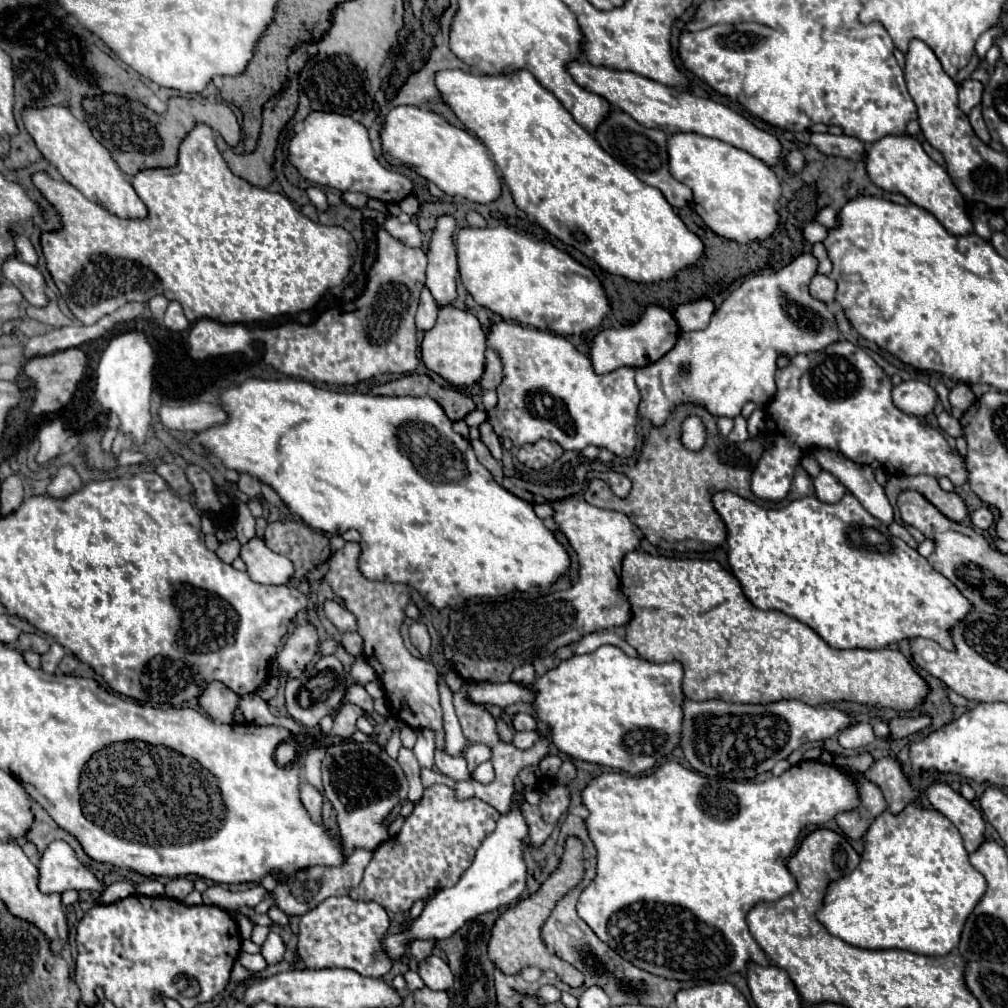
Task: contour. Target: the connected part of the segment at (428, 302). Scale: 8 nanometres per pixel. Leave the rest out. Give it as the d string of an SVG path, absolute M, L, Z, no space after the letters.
M422 289L422 295L420 295L420 305L418 305L418 313L416 313L416 327L420 331L428 331L434 327L434 321L436 321L436 315L438 315L438 303L434 301L430 289Z

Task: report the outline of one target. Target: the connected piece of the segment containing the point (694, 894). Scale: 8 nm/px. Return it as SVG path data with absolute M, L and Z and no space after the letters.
M666 761L662 763L656 771L650 775L640 775L632 777L628 773L602 773L594 777L584 789L582 789L582 803L590 811L586 817L586 829L588 835L596 847L596 877L592 883L582 891L578 899L578 915L588 923L588 927L606 943L610 945L620 957L626 961L634 963L636 967L660 975L666 979L678 979L678 981L724 981L726 975L738 971L742 973L748 961L768 965L768 959L760 945L754 941L754 937L748 931L746 925L746 913L756 905L758 901L776 901L796 889L796 881L786 869L786 859L792 855L794 847L800 841L800 835L808 829L818 829L826 825L830 819L836 817L840 811L850 811L858 805L858 787L856 779L852 775L842 773L838 767L832 763L820 763L820 761L800 761L798 765L790 767L784 775L780 777L768 777L762 783L754 781L720 781L712 779L706 775L700 775L698 771L690 771L682 767L676 761Z

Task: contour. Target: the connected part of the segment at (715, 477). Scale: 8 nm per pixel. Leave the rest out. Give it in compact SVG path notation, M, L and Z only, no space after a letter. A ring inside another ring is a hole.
M682 403L676 405L666 423L652 427L648 441L640 449L640 457L634 465L622 465L622 473L632 479L632 489L626 499L612 495L608 485L600 479L590 481L588 501L602 507L630 515L630 521L640 527L642 535L656 547L668 551L710 551L724 543L726 529L722 519L712 507L712 493L730 489L746 499L756 499L750 491L750 473L756 465L758 453L762 453L766 441L748 439L744 443L730 443L718 433L716 417L702 405ZM686 415L700 415L704 419L708 439L702 451L694 453L680 443L680 423Z

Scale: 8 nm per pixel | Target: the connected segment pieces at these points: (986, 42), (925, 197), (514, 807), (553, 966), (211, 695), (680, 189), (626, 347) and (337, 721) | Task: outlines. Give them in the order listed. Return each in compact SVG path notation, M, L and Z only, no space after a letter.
M998 27L988 29L988 31L976 41L976 55L980 57L980 61L984 61L984 55L986 55L986 51L992 47L992 41L994 41L994 37L996 37L998 33L1000 33Z
M886 135L880 141L868 145L866 149L866 171L874 185L884 191L902 193L910 199L910 203L934 213L938 221L954 235L968 235L972 233L972 223L966 215L966 201L962 193L952 183L950 175L944 167L934 163L926 151L922 149L920 141L912 135Z
M514 791L510 813L500 815L494 833L490 833L484 839L484 843L478 847L472 865L464 871L464 875L454 887L436 891L426 901L422 913L414 919L414 923L406 931L386 935L382 939L382 949L392 961L400 961L404 957L404 951L410 945L410 941L418 941L418 939L442 941L450 937L456 929L460 929L466 921L476 919L478 915L494 911L498 907L508 907L510 903L518 901L520 893L526 887L526 863L524 863L526 843L524 839L528 837L528 823L520 809L522 801L524 801L524 795L520 791Z
M568 837L568 839L566 839L566 845L564 845L564 855L562 855L562 859L560 859L560 865L558 865L556 871L542 883L542 887L540 887L534 895L530 895L530 897L518 901L516 905L508 907L508 909L496 919L494 929L492 929L492 937L490 937L490 945L488 945L488 957L490 957L490 961L492 961L500 971L512 975L512 973L518 973L518 971L520 971L522 967L526 967L526 965L534 965L534 967L538 967L538 969L542 969L542 971L546 971L546 969L554 971L554 973L556 973L564 983L568 983L570 987L580 987L580 985L584 983L582 973L580 973L574 965L562 961L560 957L554 957L554 955L546 949L546 945L544 945L544 941L542 941L542 937L540 937L540 927L542 927L544 921L548 919L548 915L550 915L550 911L554 909L554 905L556 905L572 887L576 887L576 885L580 883L582 875L584 875L582 849L584 849L584 845L582 845L582 841L580 841L578 837Z
M210 681L206 685L206 689L200 693L198 697L200 707L216 721L222 723L230 723L232 721L232 711L238 705L238 695L230 689L226 689L226 685L222 685L220 681Z
M610 109L610 113L602 119L602 123L596 127L594 137L598 141L598 145L610 155L614 157L618 163L622 163L628 171L632 171L640 181L644 181L650 187L656 187L662 191L662 195L666 197L666 201L672 207L684 207L692 201L692 191L676 181L670 173L668 173L668 153L666 153L666 133L660 129L648 129L640 123L636 123L630 115L626 115L620 109Z
M650 305L650 307L646 307L644 315L636 323L622 325L622 327L608 327L608 329L602 329L594 337L592 347L590 347L592 369L598 375L604 375L618 367L646 367L650 363L658 361L662 355L666 355L674 347L678 335L680 335L680 329L678 329L678 323L674 321L672 313L668 313L662 307Z
M342 705L338 709L338 713L334 715L334 727L330 733L322 733L320 737L344 737L344 739L352 739L352 735L358 731L356 729L356 719L363 714L363 710L356 705Z

